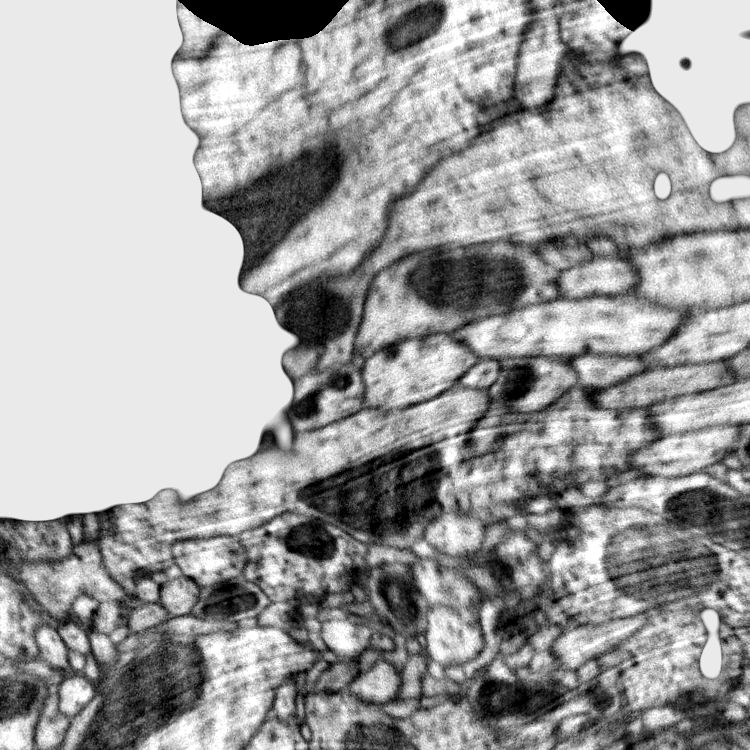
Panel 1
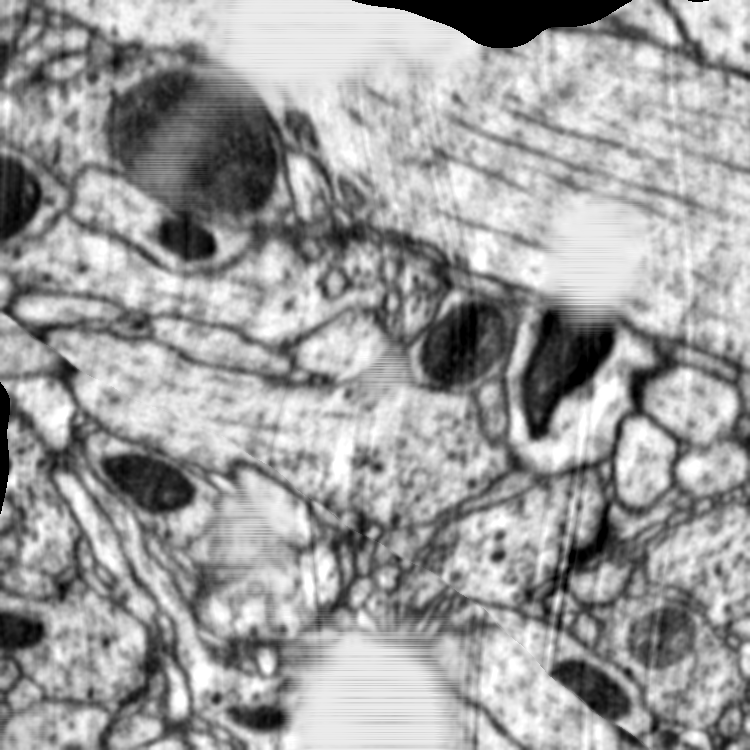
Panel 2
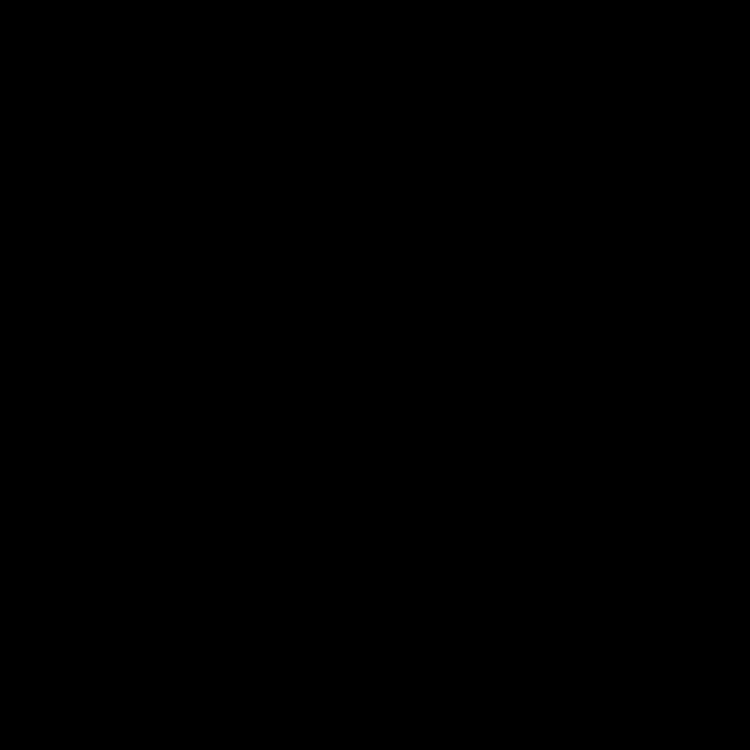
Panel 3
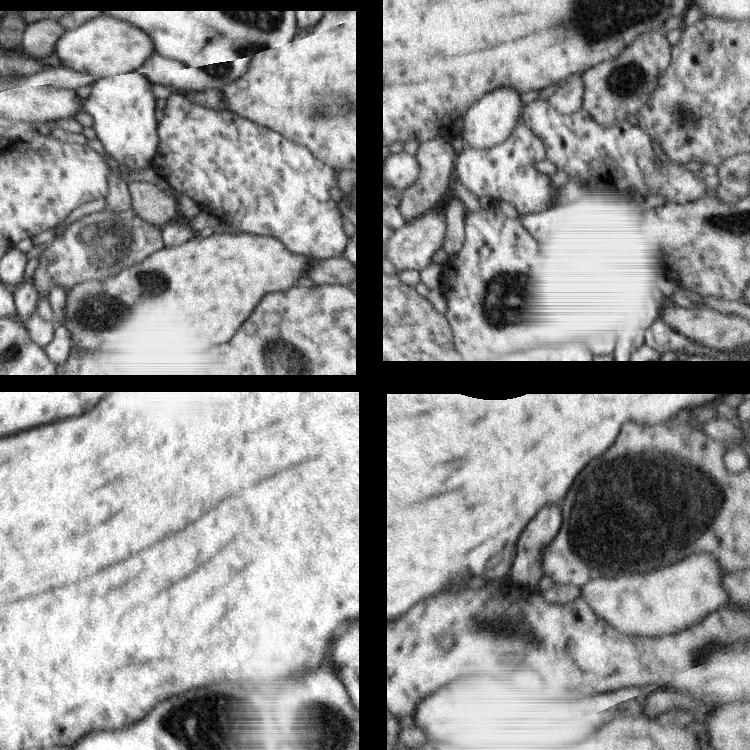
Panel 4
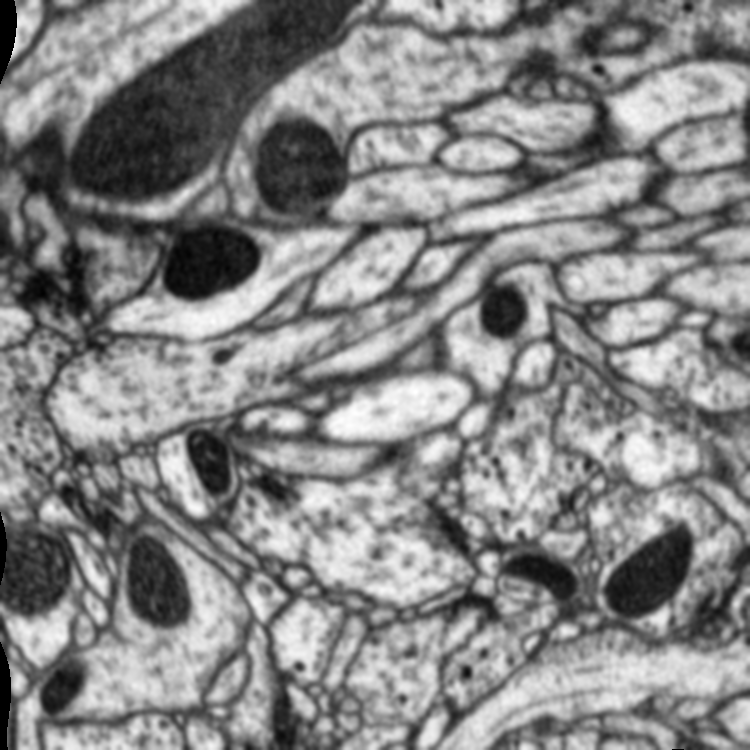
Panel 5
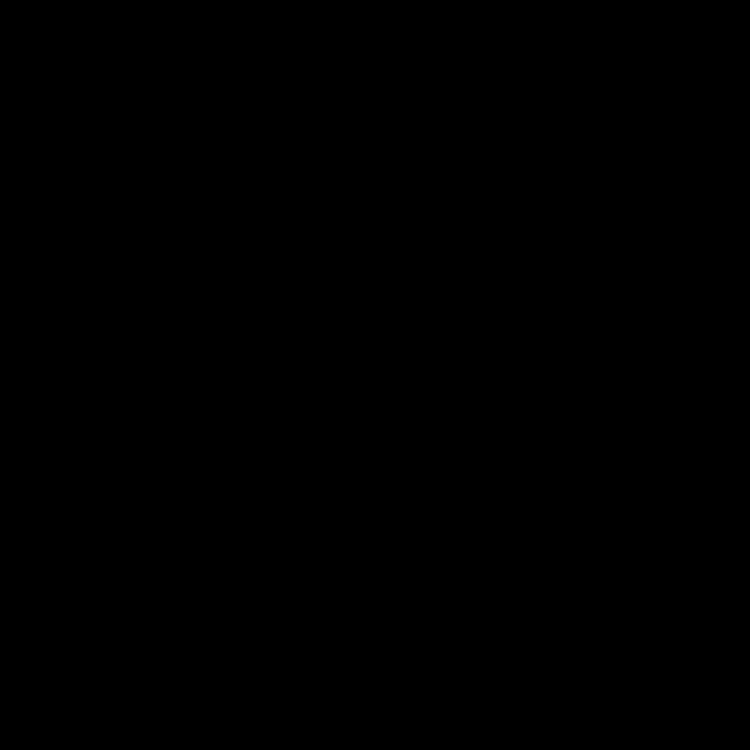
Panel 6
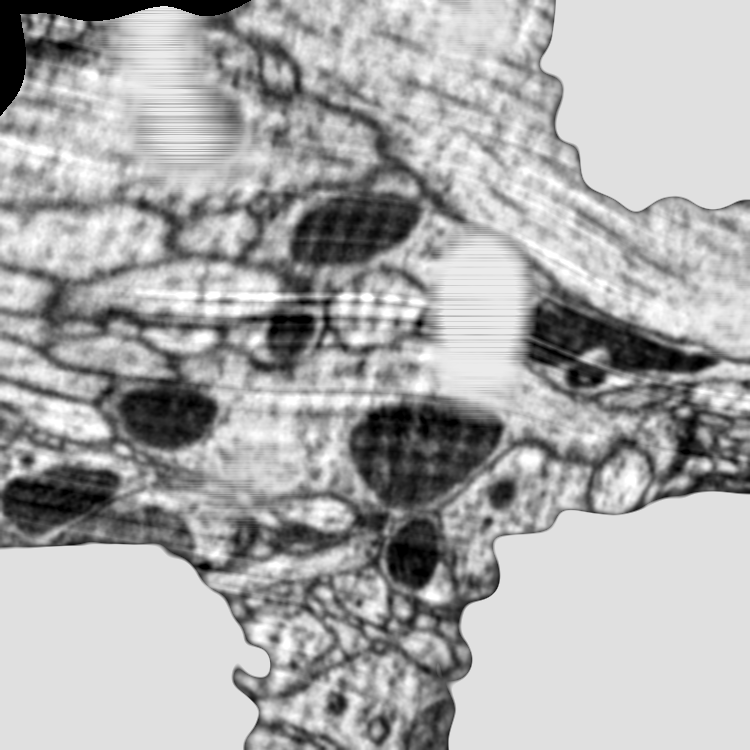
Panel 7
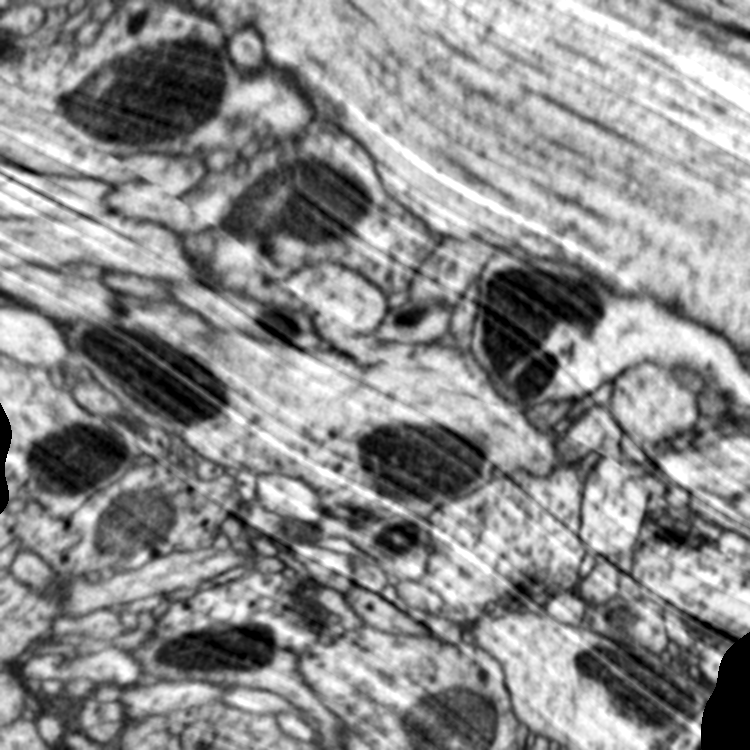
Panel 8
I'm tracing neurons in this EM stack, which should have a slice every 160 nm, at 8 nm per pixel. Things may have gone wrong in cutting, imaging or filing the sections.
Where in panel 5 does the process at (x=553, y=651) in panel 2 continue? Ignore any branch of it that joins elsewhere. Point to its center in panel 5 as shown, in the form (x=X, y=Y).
(x=178, y=604)

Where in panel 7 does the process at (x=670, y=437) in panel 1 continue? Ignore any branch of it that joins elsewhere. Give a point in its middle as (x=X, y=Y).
(x=80, y=422)

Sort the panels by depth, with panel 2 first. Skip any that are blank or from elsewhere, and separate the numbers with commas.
2, 4, 8, 7, 1, 5

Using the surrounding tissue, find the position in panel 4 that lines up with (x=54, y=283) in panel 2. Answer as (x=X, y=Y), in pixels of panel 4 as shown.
(x=724, y=673)

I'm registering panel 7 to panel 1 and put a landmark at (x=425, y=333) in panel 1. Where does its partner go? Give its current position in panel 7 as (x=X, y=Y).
(x=399, y=271)

